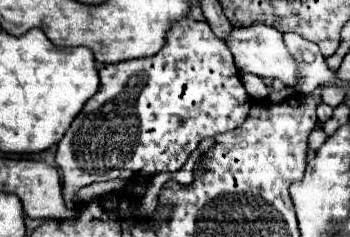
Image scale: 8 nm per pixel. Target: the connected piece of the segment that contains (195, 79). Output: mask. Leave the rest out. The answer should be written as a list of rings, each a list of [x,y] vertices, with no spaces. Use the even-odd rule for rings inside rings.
[[[192,18],[176,22],[166,36],[166,46],[154,54],[154,58],[100,66],[100,90],[90,98],[90,102],[86,102],[64,138],[58,142],[56,164],[64,174],[66,206],[74,208],[78,204],[74,192],[86,184],[130,178],[136,172],[154,176],[158,172],[180,170],[202,138],[242,126],[250,106],[252,98],[240,82],[240,70],[234,64],[228,44],[216,38],[206,22],[196,22]]]

